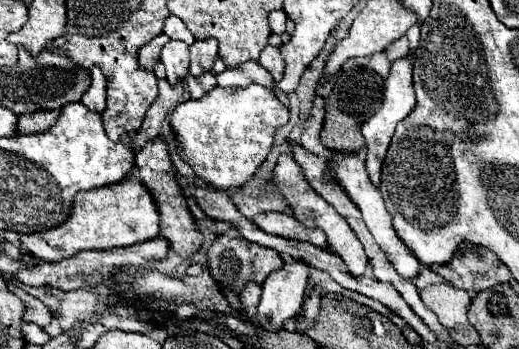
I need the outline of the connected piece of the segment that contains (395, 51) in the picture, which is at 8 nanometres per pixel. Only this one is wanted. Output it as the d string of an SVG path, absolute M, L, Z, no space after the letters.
M403 36L403 38L399 38L399 40L395 40L391 46L387 46L387 58L393 62L393 60L399 60L399 58L403 58L407 52L409 52L409 40Z

